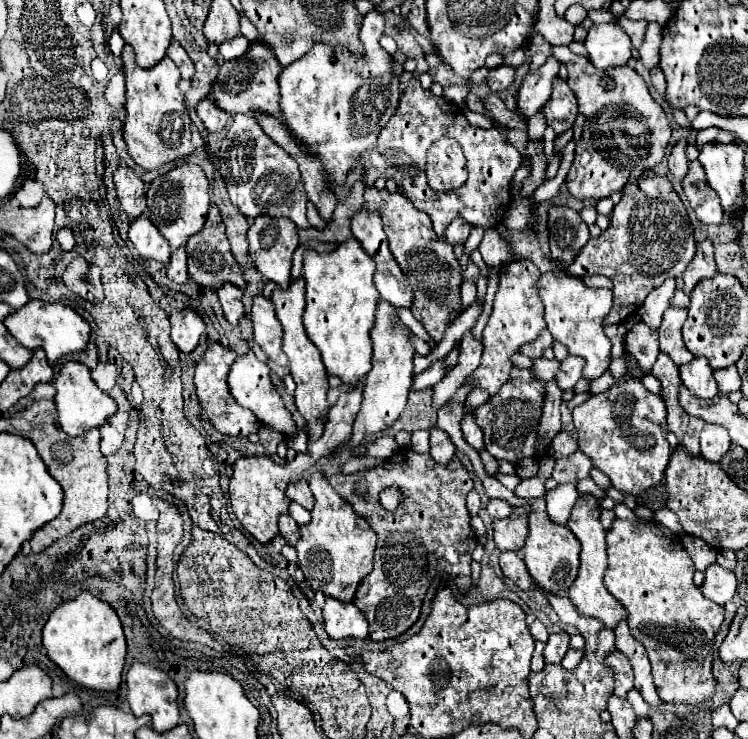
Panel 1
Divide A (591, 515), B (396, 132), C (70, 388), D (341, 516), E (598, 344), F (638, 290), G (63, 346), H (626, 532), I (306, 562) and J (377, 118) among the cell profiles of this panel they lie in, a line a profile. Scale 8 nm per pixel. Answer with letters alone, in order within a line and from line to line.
A
B
C
D I
E
F
G
H
J

